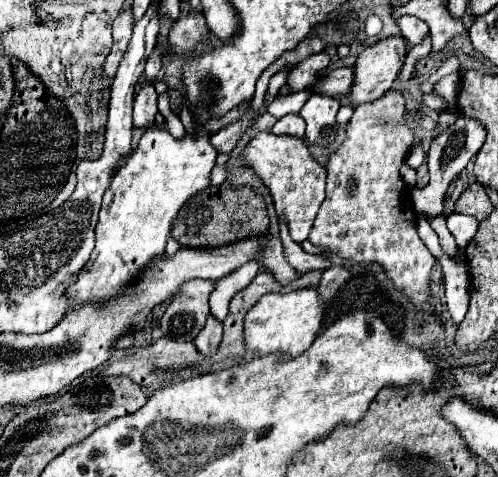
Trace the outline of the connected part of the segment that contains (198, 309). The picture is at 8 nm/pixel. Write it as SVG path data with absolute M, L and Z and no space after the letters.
M190 280L184 284L184 296L176 296L164 310L160 330L172 340L194 342L208 318L208 298L216 288L214 280Z

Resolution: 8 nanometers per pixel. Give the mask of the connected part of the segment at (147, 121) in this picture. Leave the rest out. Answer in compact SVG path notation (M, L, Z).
M146 84L138 90L134 98L134 126L136 128L150 128L154 126L154 116L156 116L156 90L152 84Z

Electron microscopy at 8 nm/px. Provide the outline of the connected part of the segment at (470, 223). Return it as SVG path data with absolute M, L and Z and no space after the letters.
M450 214L446 216L446 224L448 224L450 234L456 238L458 246L466 246L478 228L478 220L466 214Z

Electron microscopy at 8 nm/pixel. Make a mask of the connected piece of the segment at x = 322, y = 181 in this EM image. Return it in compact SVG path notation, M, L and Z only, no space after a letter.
M260 132L256 138L250 140L250 144L244 148L242 160L254 168L254 172L260 174L260 178L266 182L266 186L272 192L274 206L278 214L286 214L290 236L294 242L304 242L310 234L310 228L314 224L314 218L318 214L320 204L324 202L326 194L326 172L324 166L318 164L308 146L294 136L274 136L272 132Z

